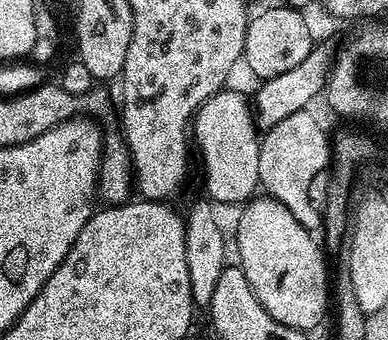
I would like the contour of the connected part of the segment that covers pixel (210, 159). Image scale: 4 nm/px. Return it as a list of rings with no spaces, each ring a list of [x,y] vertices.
[[[227,86],[214,92],[196,110],[193,117],[193,148],[199,151],[199,160],[203,163],[203,184],[208,192],[206,195],[216,205],[231,206],[231,176],[259,176],[257,158],[260,139],[261,132],[256,125],[248,93],[246,96]]]

